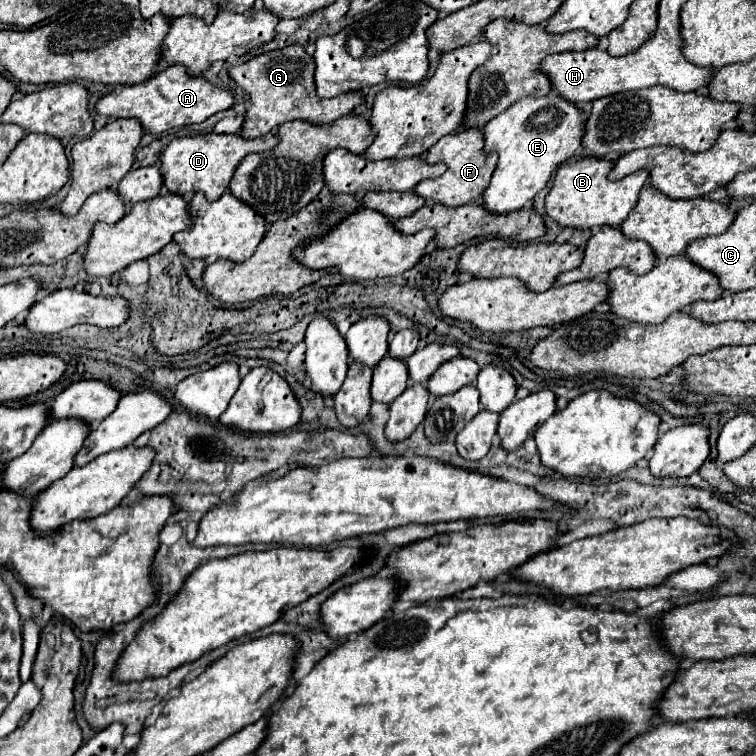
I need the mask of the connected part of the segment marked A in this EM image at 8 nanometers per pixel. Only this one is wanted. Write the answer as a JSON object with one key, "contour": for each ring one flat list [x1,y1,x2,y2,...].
{"contour":[[168,66,160,70,156,76,142,84,122,86,96,104,96,112,112,118,138,118,146,132,158,134,164,130,172,130,186,124,200,124,216,112,224,112,234,106,234,96,214,84,210,84,202,76,188,76,184,66]]}

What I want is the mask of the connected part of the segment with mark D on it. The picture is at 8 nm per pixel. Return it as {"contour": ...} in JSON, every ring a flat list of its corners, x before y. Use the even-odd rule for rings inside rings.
{"contour":[[202,134,202,136,188,136,172,140,164,152,160,154,160,170,164,176,164,186,168,192,190,196,194,192,204,192,210,202,218,200,224,190,228,188,234,170,244,160,244,156,252,152,266,152,278,144,278,136,254,138,248,140,240,134]]}

